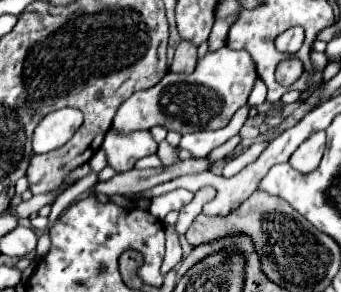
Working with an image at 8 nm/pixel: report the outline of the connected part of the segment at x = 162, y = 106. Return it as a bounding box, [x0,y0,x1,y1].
[116,46,258,134]

